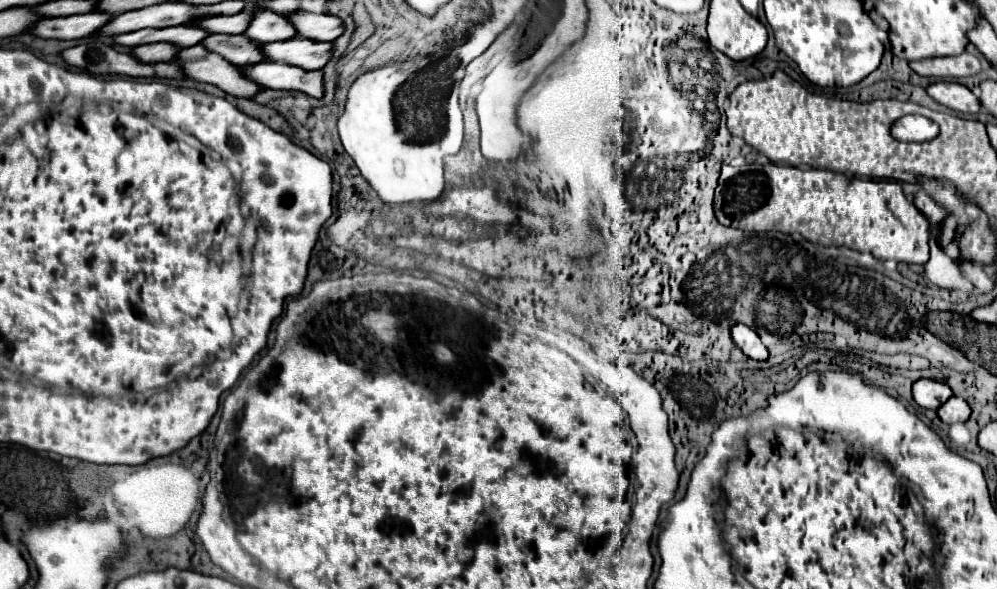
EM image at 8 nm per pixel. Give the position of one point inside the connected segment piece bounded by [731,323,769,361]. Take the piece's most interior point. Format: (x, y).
(744, 337)

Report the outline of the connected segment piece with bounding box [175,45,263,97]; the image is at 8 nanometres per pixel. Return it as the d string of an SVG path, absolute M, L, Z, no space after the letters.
M205 45L179 49L175 63L181 65L187 77L211 83L233 97L255 97L259 91L263 91L263 87L251 81L239 67L231 65L221 55L205 49Z

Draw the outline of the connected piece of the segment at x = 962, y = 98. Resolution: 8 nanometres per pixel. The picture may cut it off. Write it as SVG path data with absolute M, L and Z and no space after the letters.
M937 81L927 87L927 93L941 105L959 111L959 113L977 113L979 111L979 99L961 83L951 81Z

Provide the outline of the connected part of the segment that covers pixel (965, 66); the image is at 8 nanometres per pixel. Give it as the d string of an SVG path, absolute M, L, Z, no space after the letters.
M963 53L957 57L931 57L921 61L911 61L909 67L917 75L925 77L969 77L981 69L981 63L975 55Z

